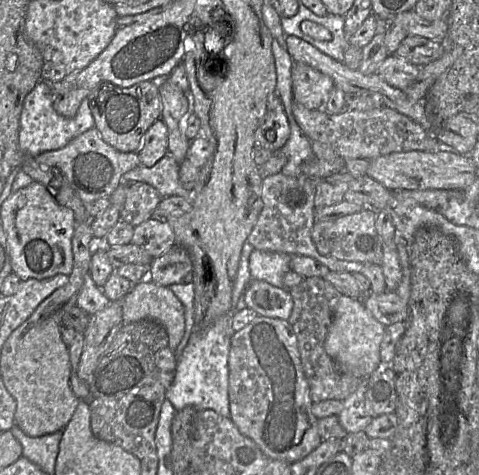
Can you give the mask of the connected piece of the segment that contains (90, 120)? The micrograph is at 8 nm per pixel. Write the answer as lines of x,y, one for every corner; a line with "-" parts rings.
41,80
26,95
20,116
19,149
22,157
37,157
44,151
56,150
66,146
71,140
91,129
95,121
86,97
74,117
60,115
53,107
54,94
51,84

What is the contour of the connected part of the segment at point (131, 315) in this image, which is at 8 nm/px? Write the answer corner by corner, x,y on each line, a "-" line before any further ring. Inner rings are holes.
147,278
134,284
122,298
123,323
152,319
166,330
170,349
175,353
185,333
185,308
182,302
165,286

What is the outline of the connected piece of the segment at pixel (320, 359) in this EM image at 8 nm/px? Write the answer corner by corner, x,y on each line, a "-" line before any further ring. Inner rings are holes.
307,277
289,289
293,308
288,318
295,336
300,360
309,385
312,403
334,399
343,402
360,384
360,378
342,371
324,349
324,341
332,323
334,311
341,293
321,277

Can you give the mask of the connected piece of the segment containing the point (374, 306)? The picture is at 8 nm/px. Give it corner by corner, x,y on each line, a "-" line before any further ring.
394,291
367,293
362,302
366,310
384,326
408,319
408,304
403,303

